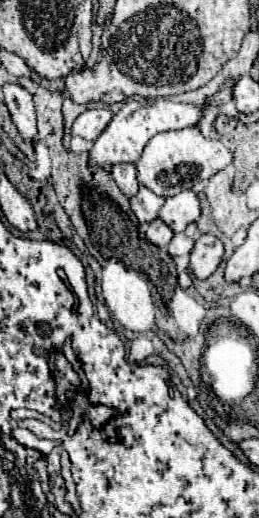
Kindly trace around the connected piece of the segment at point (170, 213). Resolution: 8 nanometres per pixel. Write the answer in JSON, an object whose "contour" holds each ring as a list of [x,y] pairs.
{"contour":[[[181,191],[179,195],[167,197],[165,205],[159,211],[159,219],[163,219],[163,223],[167,223],[175,233],[183,231],[189,223],[197,221],[201,215],[201,207],[199,207],[199,197],[193,191]]]}

